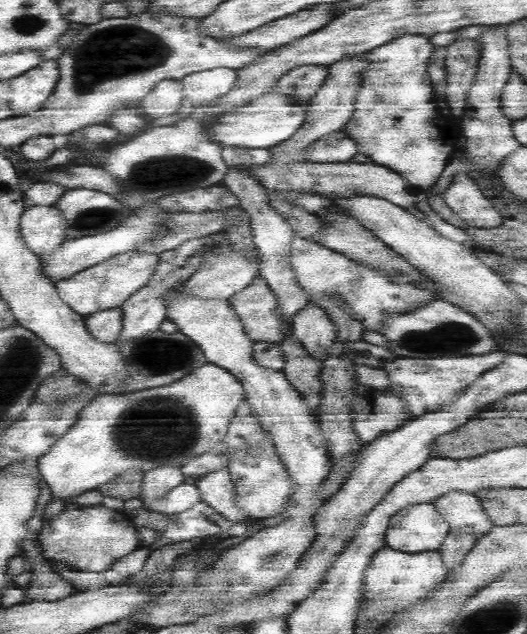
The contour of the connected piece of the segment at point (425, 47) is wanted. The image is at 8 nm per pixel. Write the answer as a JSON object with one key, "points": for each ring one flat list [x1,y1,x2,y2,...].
{"points":[[401,35,399,39,393,39,393,43,369,51,367,53,369,69,363,73,363,83,361,89,357,91,355,113,343,127,343,133,357,143,359,153,367,155,371,163,389,167,391,171,399,173,403,181,407,181,409,187,413,187,415,193,427,193,427,195,431,195,431,187,437,183,443,169,451,163,451,157,461,147,459,139,445,139,445,127,437,127,439,107,433,107,435,89,427,69,427,61,433,49,435,45,431,43,431,37]]}

